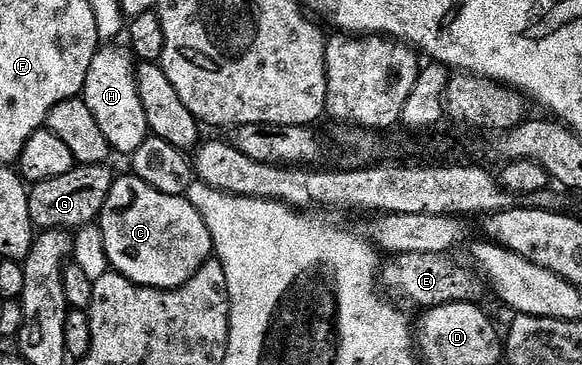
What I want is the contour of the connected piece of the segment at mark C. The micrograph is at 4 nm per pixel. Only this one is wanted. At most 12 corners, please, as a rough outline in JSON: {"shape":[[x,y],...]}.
{"shape":[[116,179],[97,219],[110,269],[178,290],[213,258],[186,197]]}

